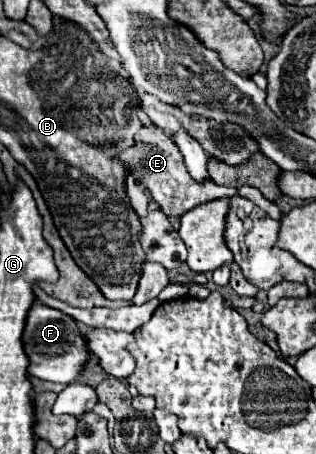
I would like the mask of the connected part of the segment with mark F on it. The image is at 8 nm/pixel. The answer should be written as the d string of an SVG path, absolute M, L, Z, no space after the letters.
M36 301L28 311L26 327L22 333L24 351L30 361L28 375L52 383L72 383L88 359L88 349L84 349L84 337L80 337L80 329L80 323L76 323L72 317Z

